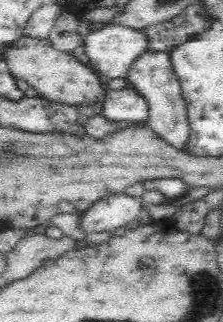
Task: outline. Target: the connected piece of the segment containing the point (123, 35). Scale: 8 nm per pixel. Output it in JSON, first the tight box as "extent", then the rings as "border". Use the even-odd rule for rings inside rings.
{"extent":[84,23,150,79],"border":[[[120,23],[91,29],[84,40],[89,65],[106,79],[124,78],[140,54],[150,51],[146,33]]]}

